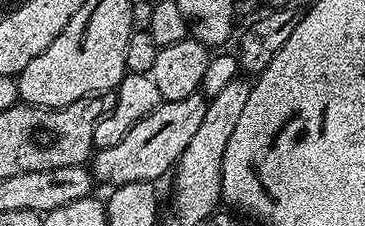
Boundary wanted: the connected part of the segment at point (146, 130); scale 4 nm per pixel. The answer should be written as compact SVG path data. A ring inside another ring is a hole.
M196 93L181 101L164 101L145 121L137 121L129 133L125 133L125 141L117 141L109 149L95 151L89 160L91 178L96 184L108 183L114 189L121 185L129 185L133 181L155 183L163 174L170 172L179 162L181 153L189 145L189 140L197 134L201 121L205 118L207 99Z

